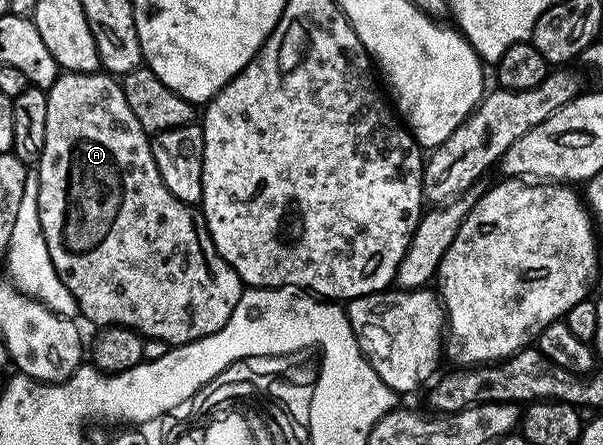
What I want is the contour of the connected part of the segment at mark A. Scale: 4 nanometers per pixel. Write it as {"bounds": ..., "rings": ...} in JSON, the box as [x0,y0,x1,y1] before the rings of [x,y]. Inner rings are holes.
{"bounds":[36,72,244,348],"rings":[[[80,72],[59,73],[56,81],[46,91],[48,100],[48,125],[44,135],[44,148],[40,160],[36,164],[38,176],[38,211],[40,212],[40,228],[44,232],[44,244],[48,244],[48,256],[52,256],[52,264],[64,280],[64,288],[72,292],[78,305],[79,315],[95,327],[123,326],[132,328],[143,338],[164,340],[173,348],[195,342],[201,338],[212,338],[220,328],[228,324],[232,312],[236,312],[236,304],[240,304],[240,296],[244,289],[242,278],[216,252],[216,244],[212,244],[212,236],[206,227],[206,220],[195,207],[187,202],[176,200],[172,192],[168,192],[168,184],[160,180],[160,168],[156,168],[156,160],[152,156],[150,138],[144,128],[140,128],[140,120],[128,108],[128,100],[124,100],[122,83],[117,77],[105,72],[81,74]]]}

